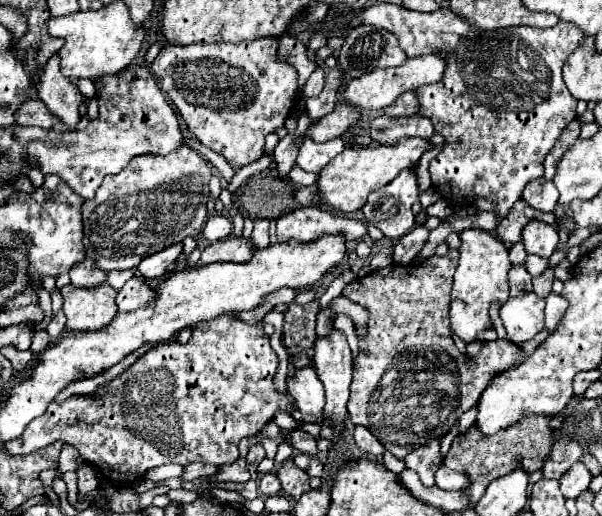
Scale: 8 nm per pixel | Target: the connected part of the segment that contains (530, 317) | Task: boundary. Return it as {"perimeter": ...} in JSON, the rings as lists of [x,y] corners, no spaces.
{"perimeter":[[[536,293],[510,297],[502,305],[500,317],[506,337],[514,343],[524,343],[544,329],[544,299],[540,299]]]}

